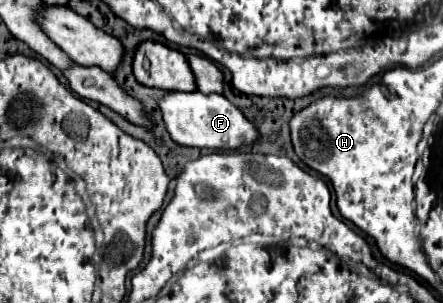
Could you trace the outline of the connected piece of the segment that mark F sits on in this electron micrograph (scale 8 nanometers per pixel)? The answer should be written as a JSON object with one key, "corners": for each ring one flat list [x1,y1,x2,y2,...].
{"corners":[[172,91,172,93,166,93,158,101,158,105,162,109,164,123,166,123,170,137,180,145,234,151,234,149,252,145,260,139,260,133,254,127,254,123,250,123,242,115,242,111,236,105,232,105,224,95,218,95,218,93,204,95,200,91,194,91,194,93]]}

